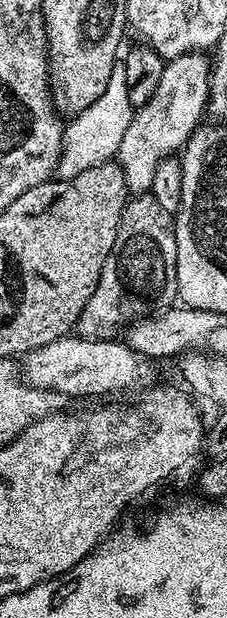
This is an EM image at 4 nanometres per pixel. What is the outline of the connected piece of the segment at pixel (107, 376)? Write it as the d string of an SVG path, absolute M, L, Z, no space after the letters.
M68 334L26 353L21 360L21 375L34 388L60 392L64 398L107 396L110 392L127 392L130 388L142 389L150 385L155 376L151 369L152 361L134 352L126 342L119 341L118 344L117 341L115 338L85 340L78 334Z

